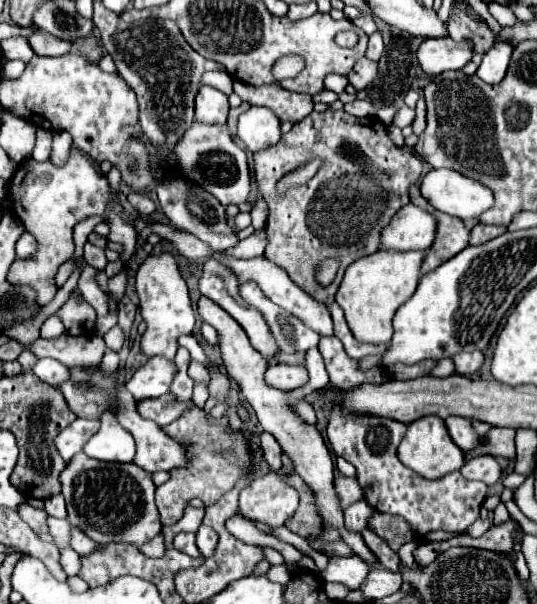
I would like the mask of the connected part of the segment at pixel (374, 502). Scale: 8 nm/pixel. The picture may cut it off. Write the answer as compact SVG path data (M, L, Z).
M326 393L332 399L334 409L328 425L328 441L336 455L342 455L356 467L358 481L364 489L368 505L380 513L404 517L416 537L424 537L428 531L464 531L478 519L480 505L486 497L488 487L482 481L470 481L460 471L452 471L440 479L426 479L412 469L404 467L396 457L396 447L406 433L406 425L394 419L382 417L344 417L340 415L340 395Z

